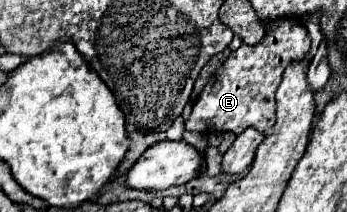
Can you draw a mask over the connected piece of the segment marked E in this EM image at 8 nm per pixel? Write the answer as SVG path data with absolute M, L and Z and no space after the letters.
M282 19L276 29L268 29L264 39L258 45L240 45L240 49L232 51L228 55L228 59L212 73L210 81L206 83L204 91L200 93L200 97L196 99L196 103L192 107L190 119L186 121L186 129L188 131L198 131L202 135L226 133L226 131L232 131L232 133L238 135L246 127L254 127L256 131L266 133L274 125L274 121L276 121L276 101L274 101L274 95L276 95L278 83L282 79L282 71L290 63L300 61L306 55L308 49L310 49L310 35L308 35L306 27L300 25L300 23L292 23L290 19Z

